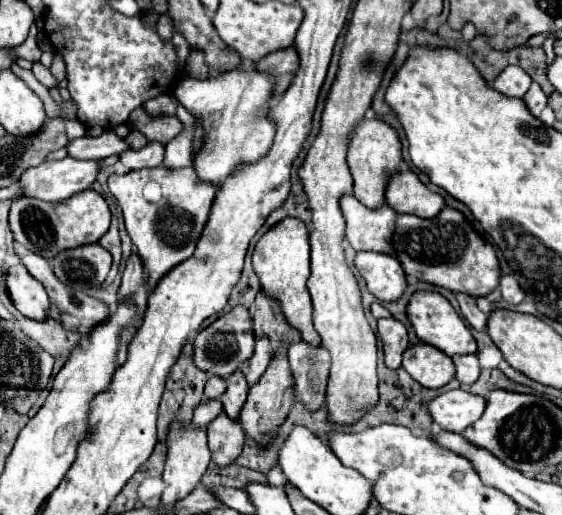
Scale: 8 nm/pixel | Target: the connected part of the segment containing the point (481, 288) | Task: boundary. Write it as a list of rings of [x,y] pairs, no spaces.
[[[444,207],[434,219],[420,219],[416,215],[398,215],[394,231],[394,249],[396,257],[402,263],[406,275],[414,275],[420,281],[468,293],[472,297],[492,293],[500,283],[500,263],[494,247],[484,241],[466,221],[466,217],[452,209]]]

